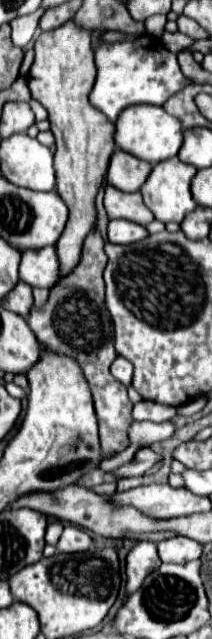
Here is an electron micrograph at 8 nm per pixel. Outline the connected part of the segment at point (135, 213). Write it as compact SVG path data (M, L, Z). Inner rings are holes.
M108 185L106 195L104 195L104 207L106 207L110 219L126 219L126 221L134 221L138 225L148 225L150 221L154 221L154 215L144 205L140 191L124 193L124 191L118 191L116 187Z

